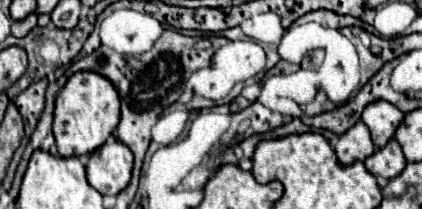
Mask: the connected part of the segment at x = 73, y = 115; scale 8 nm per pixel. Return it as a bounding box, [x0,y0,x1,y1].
[54,72,120,156]

